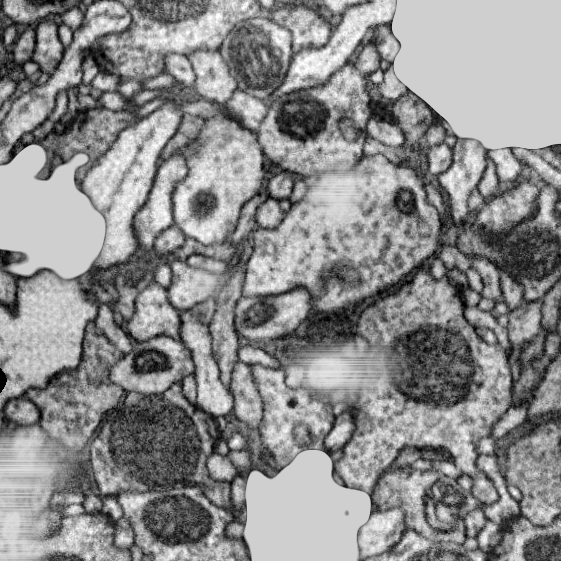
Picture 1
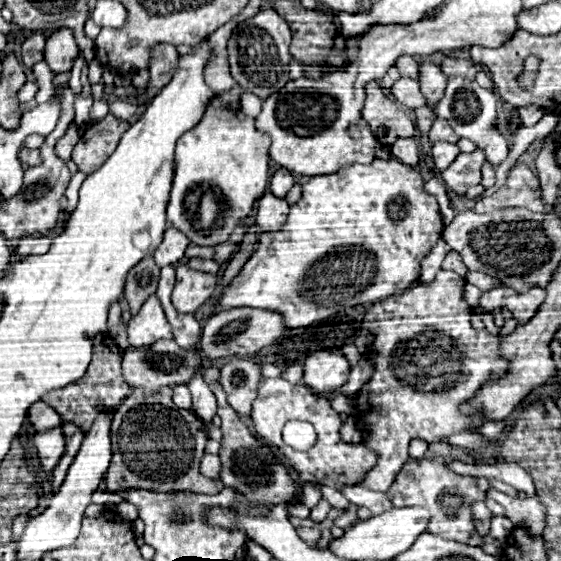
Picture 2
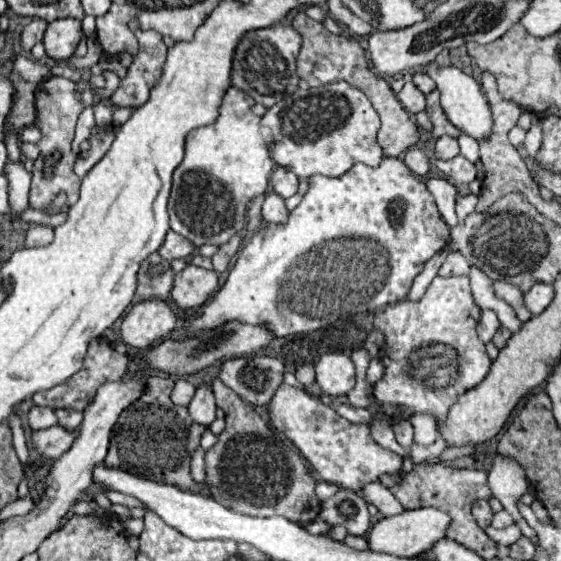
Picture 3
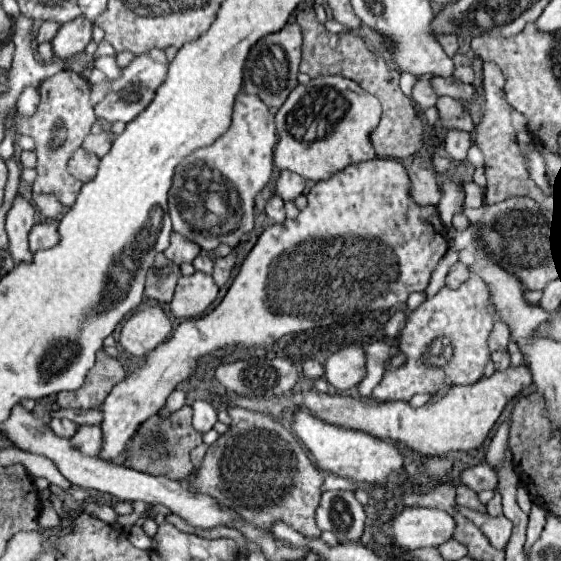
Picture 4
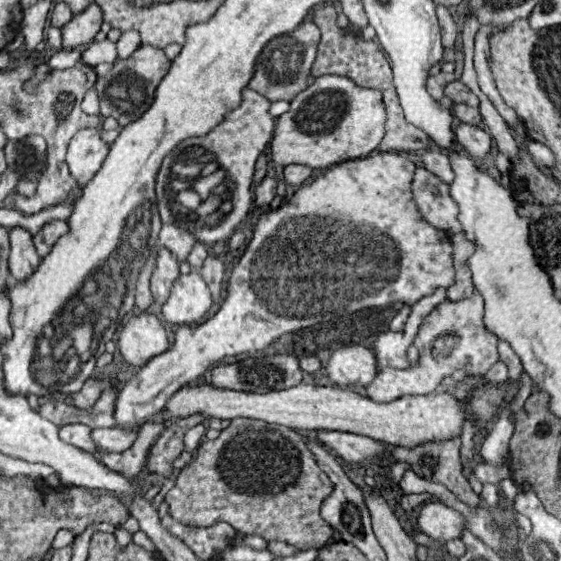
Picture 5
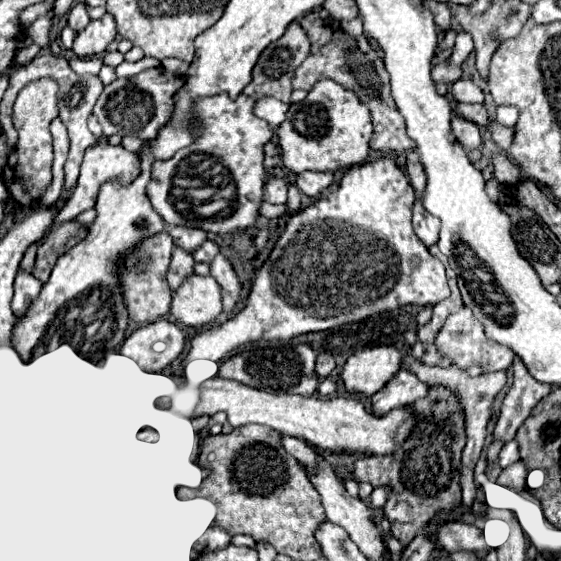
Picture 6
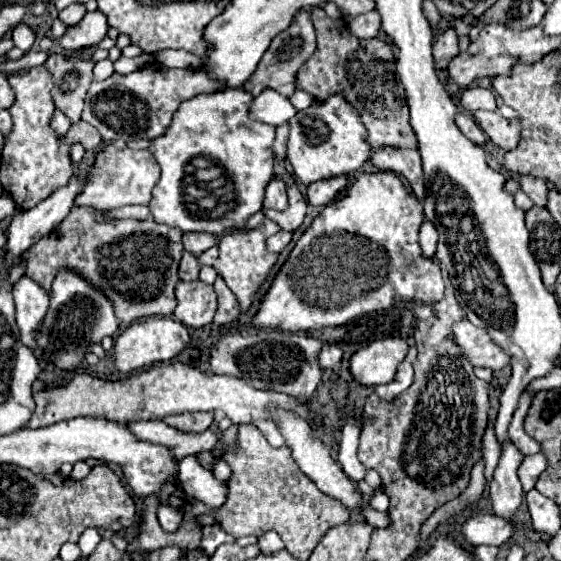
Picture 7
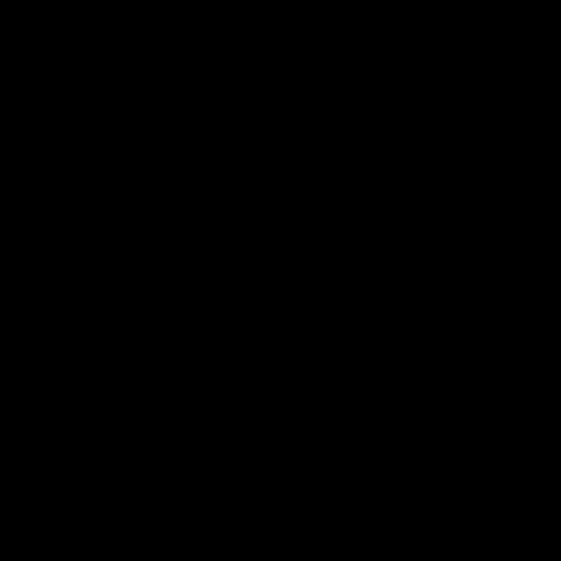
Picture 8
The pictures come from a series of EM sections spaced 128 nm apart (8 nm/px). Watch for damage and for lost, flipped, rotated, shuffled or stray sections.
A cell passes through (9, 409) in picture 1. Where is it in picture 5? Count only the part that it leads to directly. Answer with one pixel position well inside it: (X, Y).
(80, 436)

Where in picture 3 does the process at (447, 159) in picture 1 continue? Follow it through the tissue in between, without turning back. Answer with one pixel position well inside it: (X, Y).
(445, 148)

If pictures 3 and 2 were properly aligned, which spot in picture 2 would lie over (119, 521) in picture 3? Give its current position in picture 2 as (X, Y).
(130, 523)

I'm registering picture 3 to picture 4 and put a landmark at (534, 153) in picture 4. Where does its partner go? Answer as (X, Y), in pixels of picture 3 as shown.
(526, 154)

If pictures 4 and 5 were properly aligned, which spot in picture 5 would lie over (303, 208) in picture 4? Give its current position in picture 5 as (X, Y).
(296, 195)

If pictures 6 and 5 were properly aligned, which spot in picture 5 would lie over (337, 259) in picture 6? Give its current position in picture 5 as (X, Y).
(322, 253)

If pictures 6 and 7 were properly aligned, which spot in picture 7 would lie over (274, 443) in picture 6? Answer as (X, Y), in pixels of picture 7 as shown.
(275, 441)

